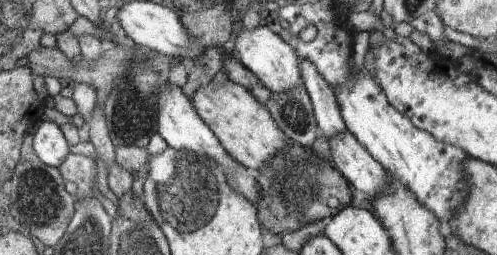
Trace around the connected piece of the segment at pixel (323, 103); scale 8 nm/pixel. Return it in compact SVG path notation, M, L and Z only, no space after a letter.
M298 56L298 59L301 61L303 86L313 102L317 126L329 140L337 134L343 134L348 128L343 122L332 87L325 82L311 60L301 56Z

